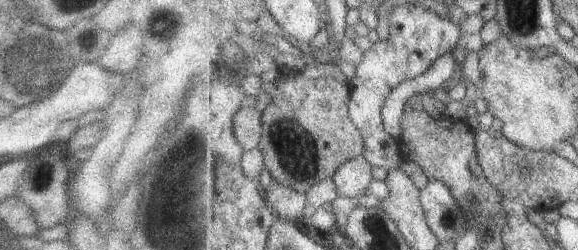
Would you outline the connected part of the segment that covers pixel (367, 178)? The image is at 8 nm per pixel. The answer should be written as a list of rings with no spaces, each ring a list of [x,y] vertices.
[[[364,155],[348,160],[333,176],[339,197],[360,197],[373,180],[373,165]]]

